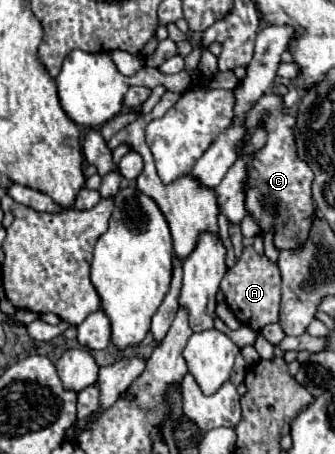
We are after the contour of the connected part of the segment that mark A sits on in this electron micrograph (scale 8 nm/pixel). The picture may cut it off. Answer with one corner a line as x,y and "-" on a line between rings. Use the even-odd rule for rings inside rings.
246,247
242,257
236,261
236,265
226,273
226,277
220,283
220,289
226,297
228,307
236,315
236,319
244,325
250,325
252,329
260,331
264,325
278,321
280,311
280,271
274,263
270,263
266,257
260,257
254,247

